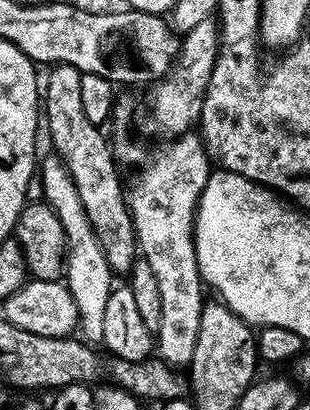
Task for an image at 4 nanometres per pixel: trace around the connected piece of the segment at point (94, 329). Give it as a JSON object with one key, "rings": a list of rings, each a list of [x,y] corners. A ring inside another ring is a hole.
{"rings":[[[51,157],[47,164],[42,164],[41,180],[44,185],[44,200],[50,203],[57,217],[62,221],[67,234],[67,258],[65,260],[65,282],[79,314],[78,330],[88,344],[99,345],[103,341],[105,329],[105,301],[109,301],[113,290],[113,272],[103,255],[95,230],[87,220],[81,197],[71,180],[71,174],[58,158]]]}

